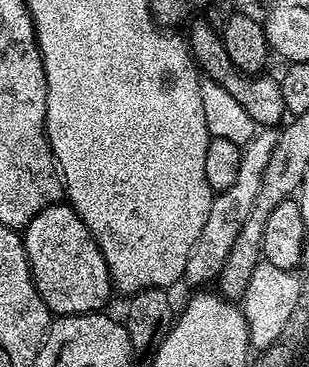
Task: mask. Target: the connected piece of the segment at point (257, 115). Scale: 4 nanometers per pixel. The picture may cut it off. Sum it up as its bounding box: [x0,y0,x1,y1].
[185,21,288,128]

